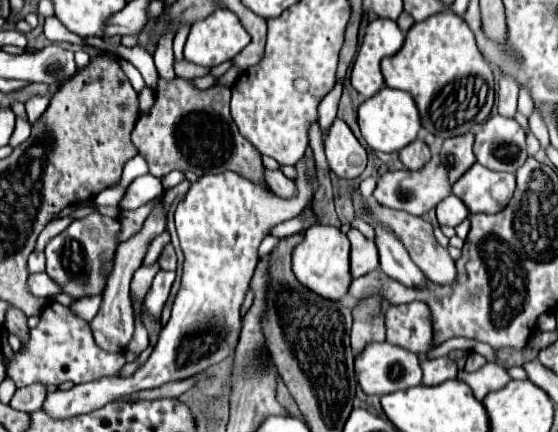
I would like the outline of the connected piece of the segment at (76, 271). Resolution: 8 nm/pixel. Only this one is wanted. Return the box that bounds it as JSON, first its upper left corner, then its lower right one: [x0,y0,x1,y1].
[45,213,119,299]

